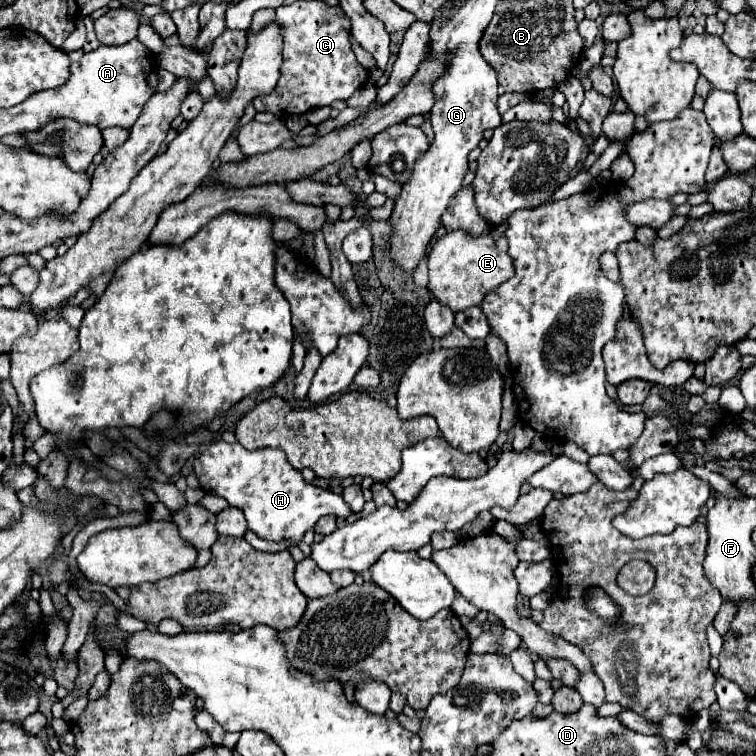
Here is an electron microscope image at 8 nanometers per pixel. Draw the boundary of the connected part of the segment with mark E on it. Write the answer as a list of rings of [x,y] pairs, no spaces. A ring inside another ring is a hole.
[[[459,230],[437,238],[437,242],[431,246],[427,254],[427,266],[429,266],[427,288],[441,304],[449,306],[453,312],[471,306],[481,306],[483,296],[491,288],[497,288],[499,284],[515,276],[513,258],[507,252],[507,240],[503,240],[503,236],[497,242],[491,236],[471,238]]]

